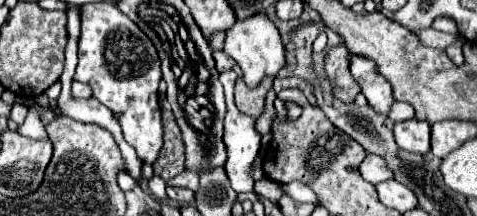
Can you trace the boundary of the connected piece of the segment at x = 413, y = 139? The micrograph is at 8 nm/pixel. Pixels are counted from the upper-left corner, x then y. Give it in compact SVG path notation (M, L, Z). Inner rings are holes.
M405 120L395 124L395 142L399 148L407 152L417 152L417 154L427 154L429 152L429 134L431 126L429 122L421 120Z

